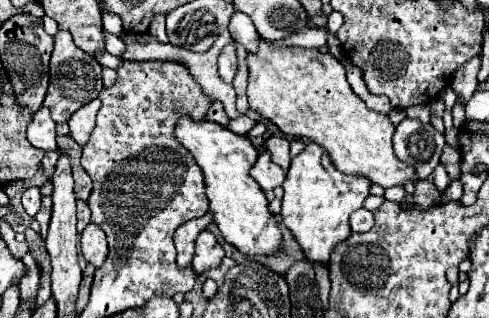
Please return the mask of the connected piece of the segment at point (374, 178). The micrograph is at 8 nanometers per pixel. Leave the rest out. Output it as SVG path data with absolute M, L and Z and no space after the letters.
M260 41L260 49L264 55L250 55L248 57L248 103L250 109L258 111L262 117L270 119L284 135L288 137L308 137L322 145L332 163L338 171L346 175L366 177L370 183L380 187L394 187L404 183L416 183L416 171L410 165L404 165L394 149L392 149L392 135L394 125L388 115L376 113L366 107L366 103L352 91L350 83L346 81L346 71L338 59L330 53L320 53L318 49L302 49L302 47L280 47L272 49L268 41Z

